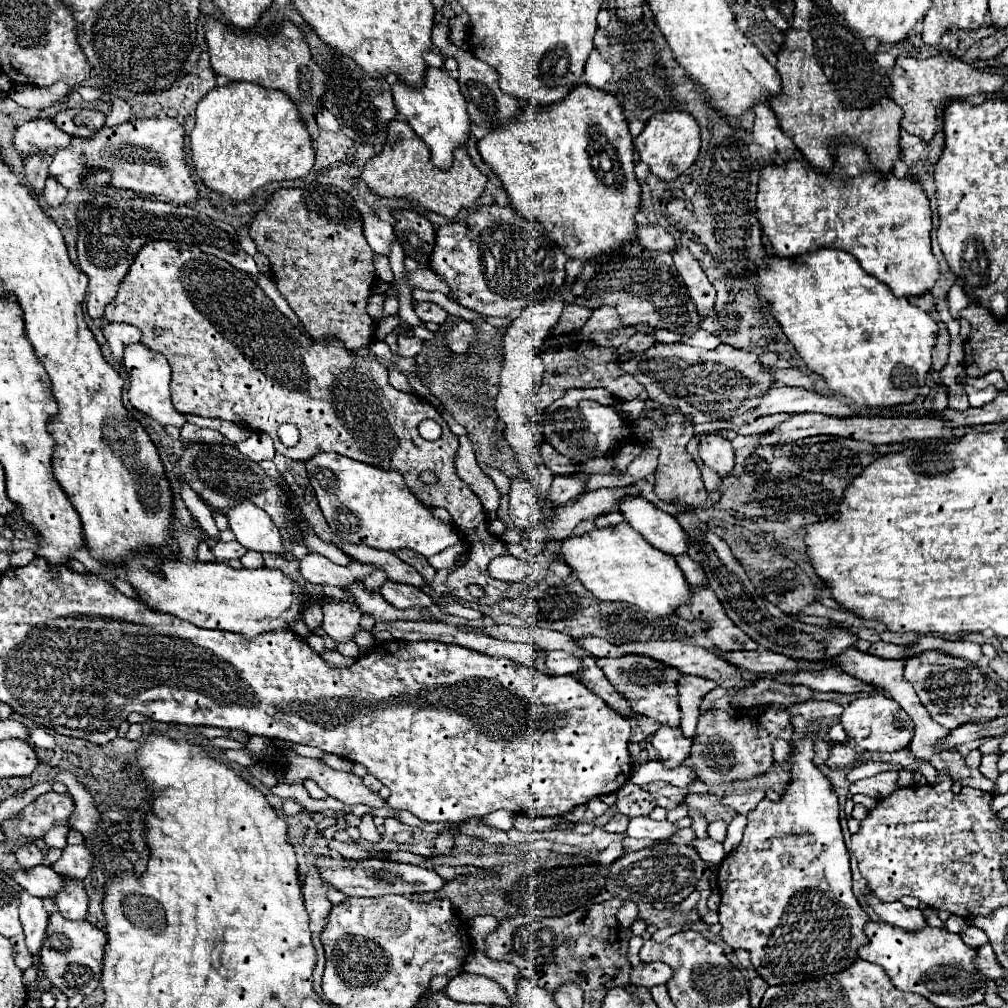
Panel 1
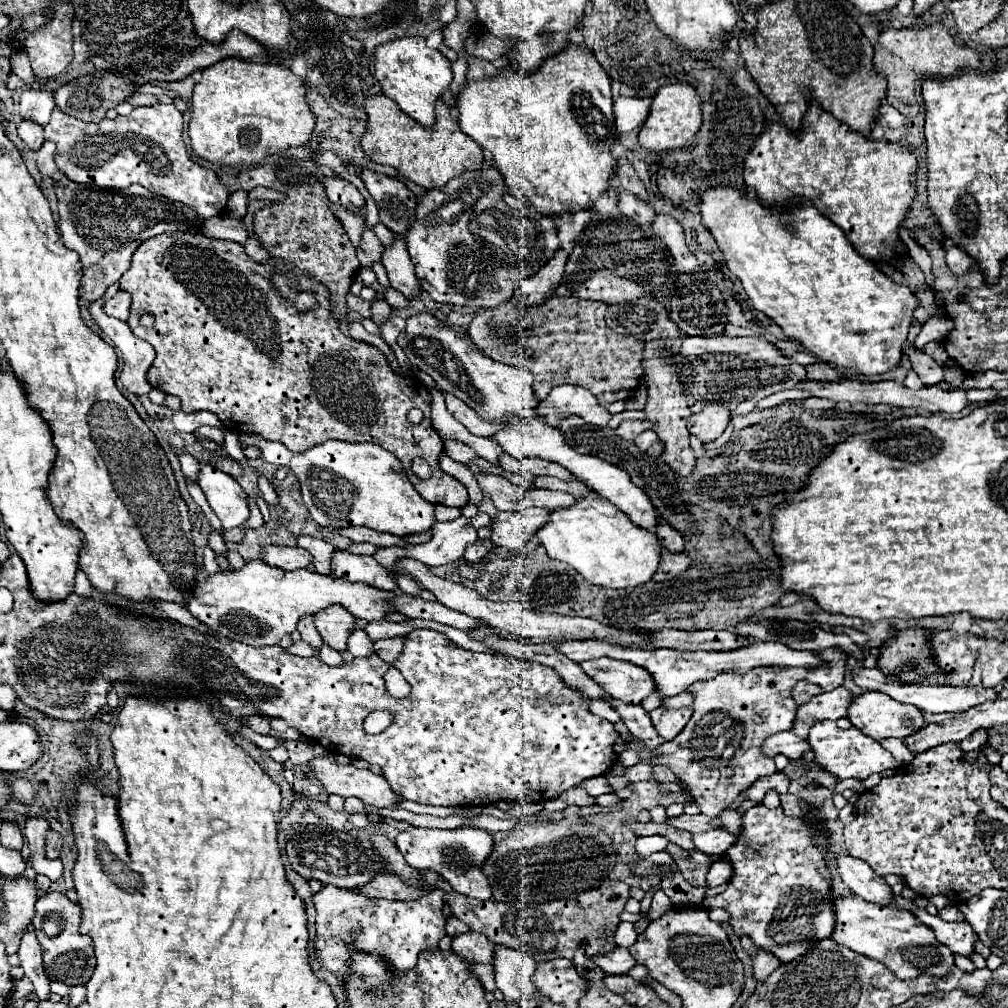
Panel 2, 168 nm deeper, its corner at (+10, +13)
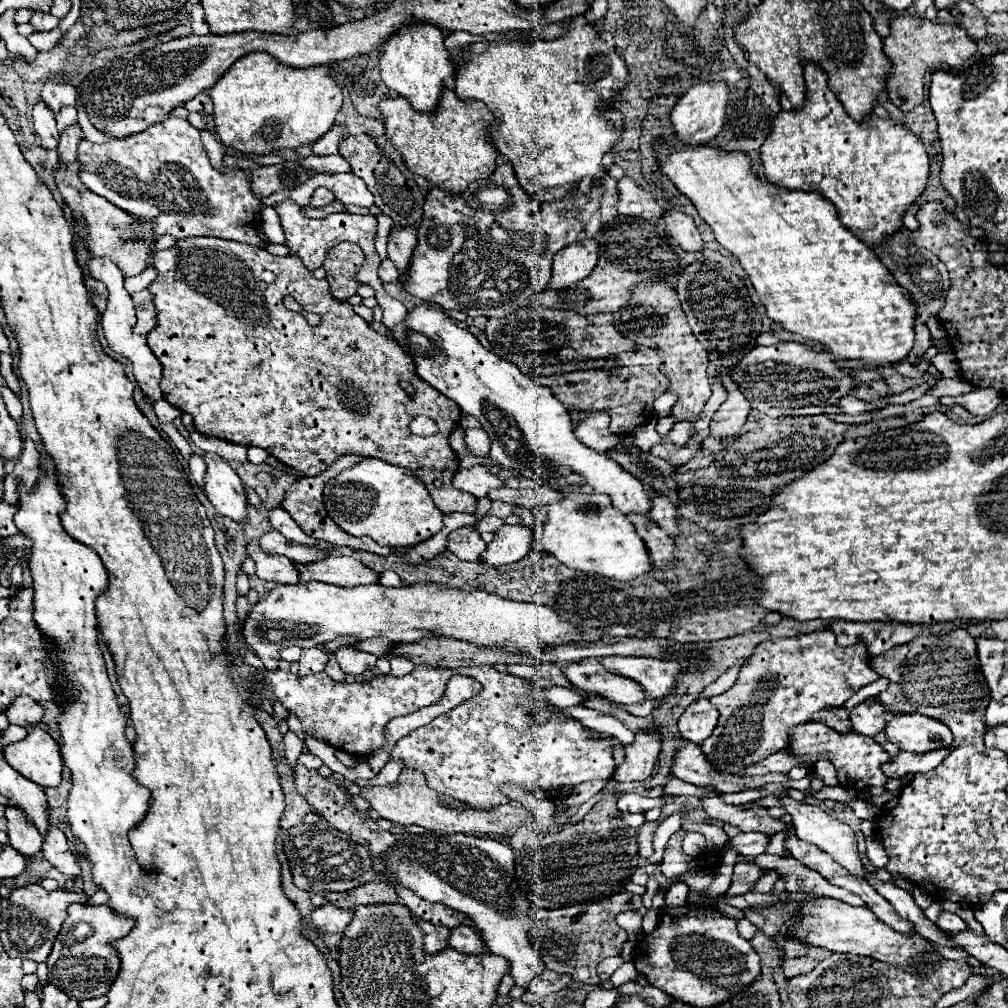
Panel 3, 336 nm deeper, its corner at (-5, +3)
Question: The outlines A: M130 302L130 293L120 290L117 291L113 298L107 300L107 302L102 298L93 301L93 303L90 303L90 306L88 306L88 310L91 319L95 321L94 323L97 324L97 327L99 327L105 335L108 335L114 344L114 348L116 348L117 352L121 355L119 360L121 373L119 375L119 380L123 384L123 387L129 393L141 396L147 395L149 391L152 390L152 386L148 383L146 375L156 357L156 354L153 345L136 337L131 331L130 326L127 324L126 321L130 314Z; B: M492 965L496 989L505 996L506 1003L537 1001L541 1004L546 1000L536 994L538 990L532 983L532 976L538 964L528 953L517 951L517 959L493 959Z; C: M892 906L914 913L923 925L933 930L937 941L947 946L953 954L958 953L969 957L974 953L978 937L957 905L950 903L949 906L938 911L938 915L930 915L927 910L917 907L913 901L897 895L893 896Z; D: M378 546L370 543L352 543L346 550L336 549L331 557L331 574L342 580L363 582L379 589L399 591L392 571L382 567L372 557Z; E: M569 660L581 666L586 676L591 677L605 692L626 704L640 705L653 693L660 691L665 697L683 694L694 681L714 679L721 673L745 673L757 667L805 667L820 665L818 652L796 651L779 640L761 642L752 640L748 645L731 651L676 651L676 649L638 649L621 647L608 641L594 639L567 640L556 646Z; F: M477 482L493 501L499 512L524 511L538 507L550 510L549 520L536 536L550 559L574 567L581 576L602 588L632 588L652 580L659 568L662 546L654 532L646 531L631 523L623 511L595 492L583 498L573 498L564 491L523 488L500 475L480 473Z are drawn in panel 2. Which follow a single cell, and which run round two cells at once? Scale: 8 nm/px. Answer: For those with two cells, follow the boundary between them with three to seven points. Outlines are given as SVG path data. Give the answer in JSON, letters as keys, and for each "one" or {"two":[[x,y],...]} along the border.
{"A":{"two":[[106,302],[103,305],[103,311],[107,315],[125,322]]},"B":"one","C":{"two":[[937,915],[947,921],[964,920]]},"D":{"two":[[345,550],[355,554],[371,556]]},"E":{"two":[[578,664],[583,660],[601,656],[626,660],[644,668],[650,674],[656,689]]},"F":{"two":[[575,498],[573,503],[568,506],[557,506],[550,510]]}}

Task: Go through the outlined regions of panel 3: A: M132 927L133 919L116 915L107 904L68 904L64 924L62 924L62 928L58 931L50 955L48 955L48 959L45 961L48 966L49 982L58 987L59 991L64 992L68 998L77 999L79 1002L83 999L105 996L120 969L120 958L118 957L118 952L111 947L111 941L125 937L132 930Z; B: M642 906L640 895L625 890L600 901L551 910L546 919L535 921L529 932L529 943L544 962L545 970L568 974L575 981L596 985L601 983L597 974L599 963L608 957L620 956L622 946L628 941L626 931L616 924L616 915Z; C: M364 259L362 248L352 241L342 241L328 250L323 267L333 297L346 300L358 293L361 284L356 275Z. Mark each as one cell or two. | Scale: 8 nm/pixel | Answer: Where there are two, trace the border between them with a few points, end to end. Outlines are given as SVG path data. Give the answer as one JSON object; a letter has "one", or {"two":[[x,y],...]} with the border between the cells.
{"A":"one","B":"one","C":"one"}

